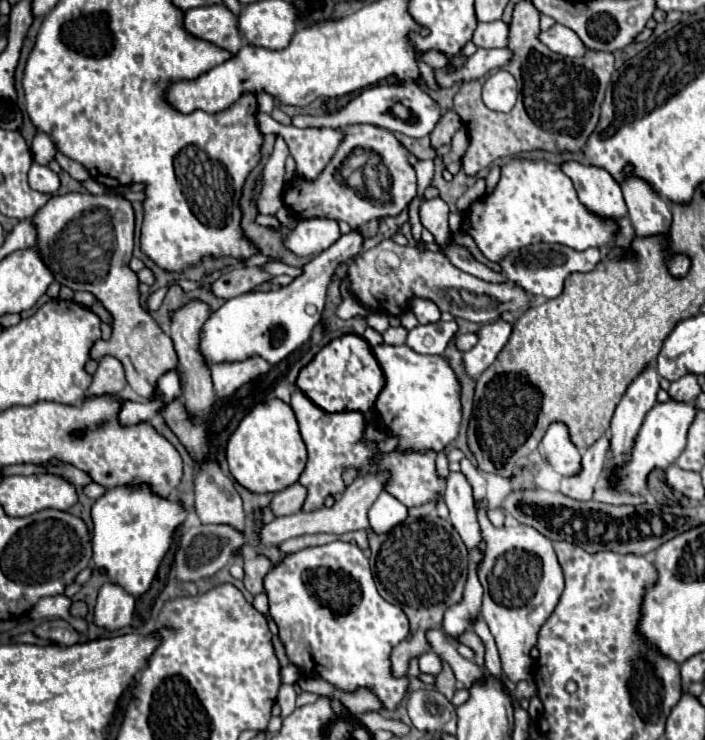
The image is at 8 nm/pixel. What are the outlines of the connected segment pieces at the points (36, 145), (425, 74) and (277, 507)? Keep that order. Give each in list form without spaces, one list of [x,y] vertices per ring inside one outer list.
[[[36,133],[34,143],[32,143],[32,159],[40,165],[48,165],[56,155],[54,143],[44,135],[44,133]]]
[[[416,56],[416,59],[418,61],[420,74],[424,78],[426,86],[433,90],[438,89],[434,79],[434,70],[429,65],[420,60],[418,56]]]
[[[294,483],[290,487],[286,487],[284,491],[276,493],[274,501],[270,503],[270,509],[282,517],[282,515],[292,515],[292,513],[298,513],[304,505],[304,499],[306,499],[306,487],[300,485],[300,483]]]

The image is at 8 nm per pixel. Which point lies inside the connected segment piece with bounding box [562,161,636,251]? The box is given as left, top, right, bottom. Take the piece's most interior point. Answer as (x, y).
(598, 192)

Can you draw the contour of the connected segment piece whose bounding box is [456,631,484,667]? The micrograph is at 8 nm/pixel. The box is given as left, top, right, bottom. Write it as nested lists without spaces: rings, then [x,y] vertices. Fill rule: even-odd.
[[[466,631],[462,637],[458,637],[456,639],[458,643],[464,643],[464,645],[468,645],[468,647],[472,647],[474,649],[474,653],[476,653],[476,663],[480,665],[480,667],[484,667],[484,643],[480,641],[480,637],[476,635],[476,633],[472,633],[472,631]]]

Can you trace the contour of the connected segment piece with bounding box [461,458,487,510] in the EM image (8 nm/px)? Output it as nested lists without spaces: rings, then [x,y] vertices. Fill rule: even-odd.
[[[467,458],[461,460],[461,472],[466,477],[467,481],[473,489],[473,498],[475,501],[475,509],[479,500],[486,497],[486,480],[482,473],[472,464]]]

